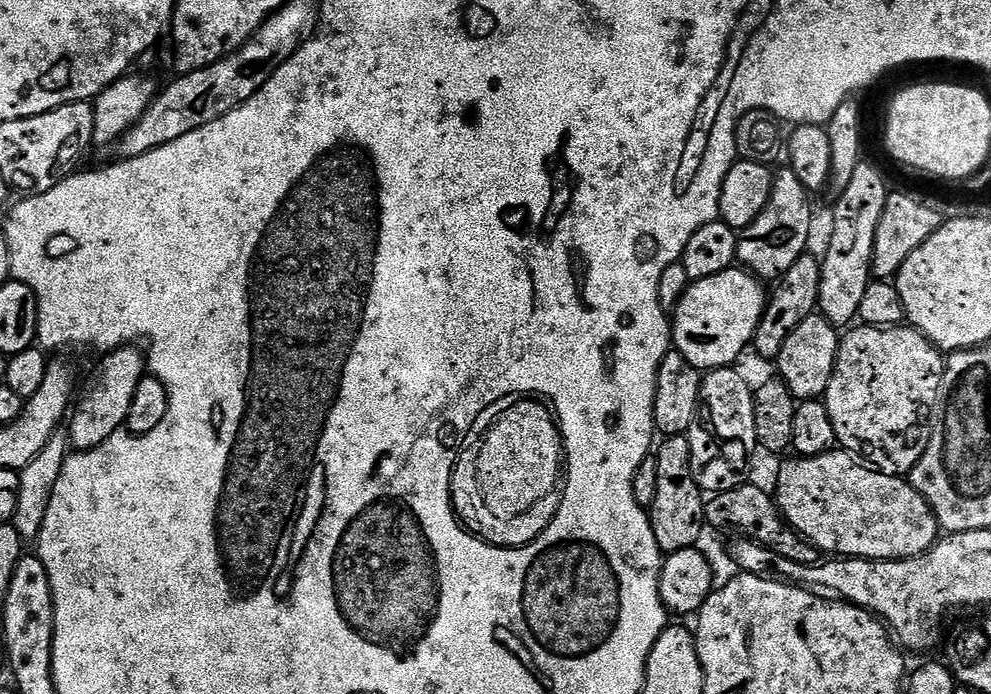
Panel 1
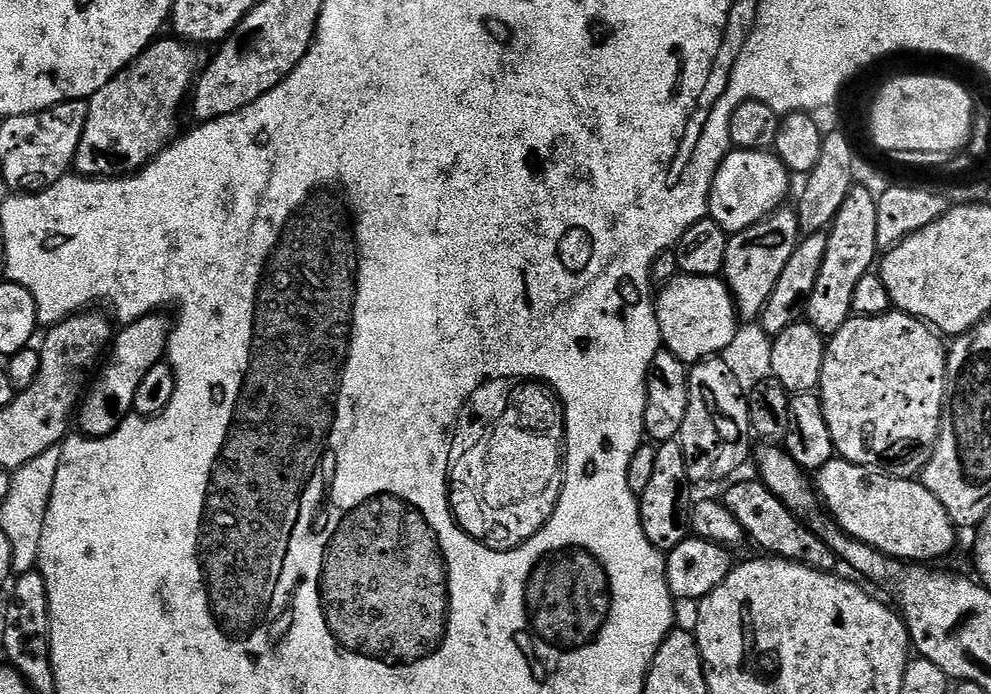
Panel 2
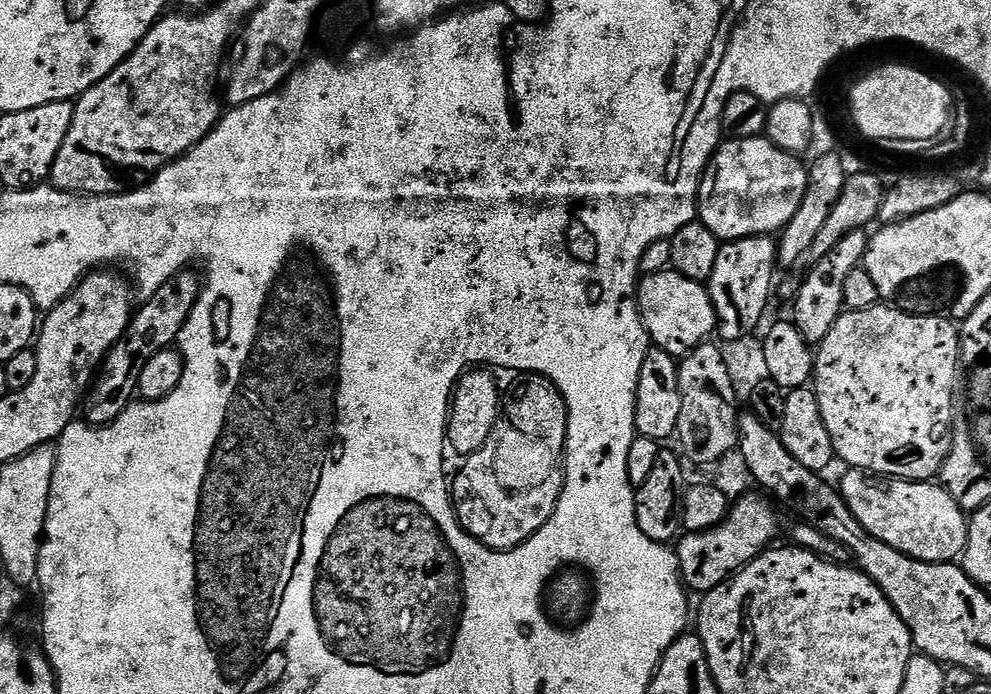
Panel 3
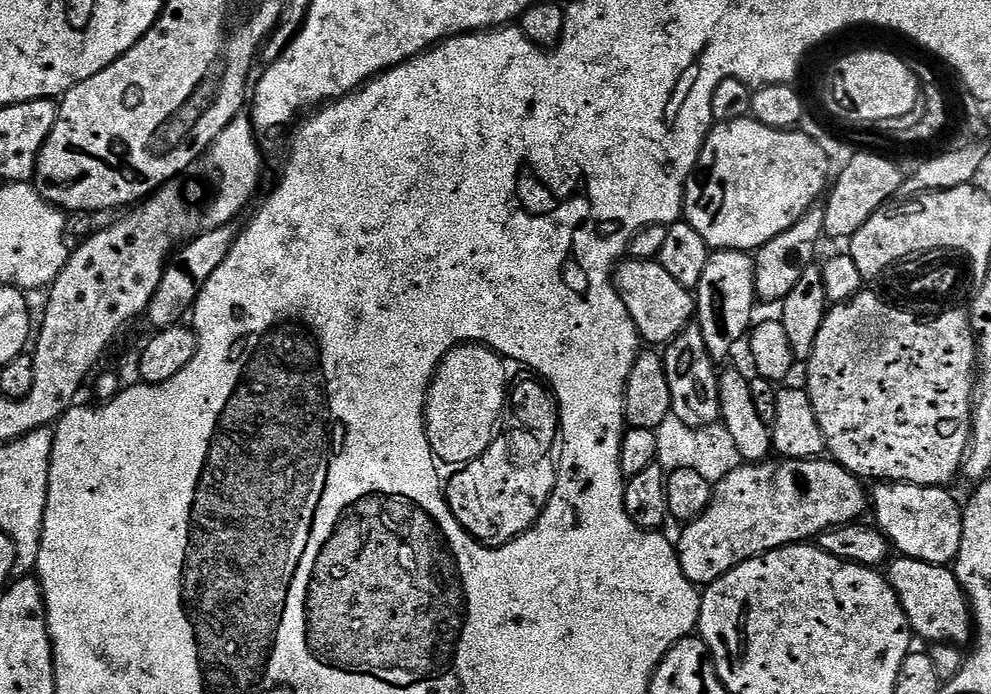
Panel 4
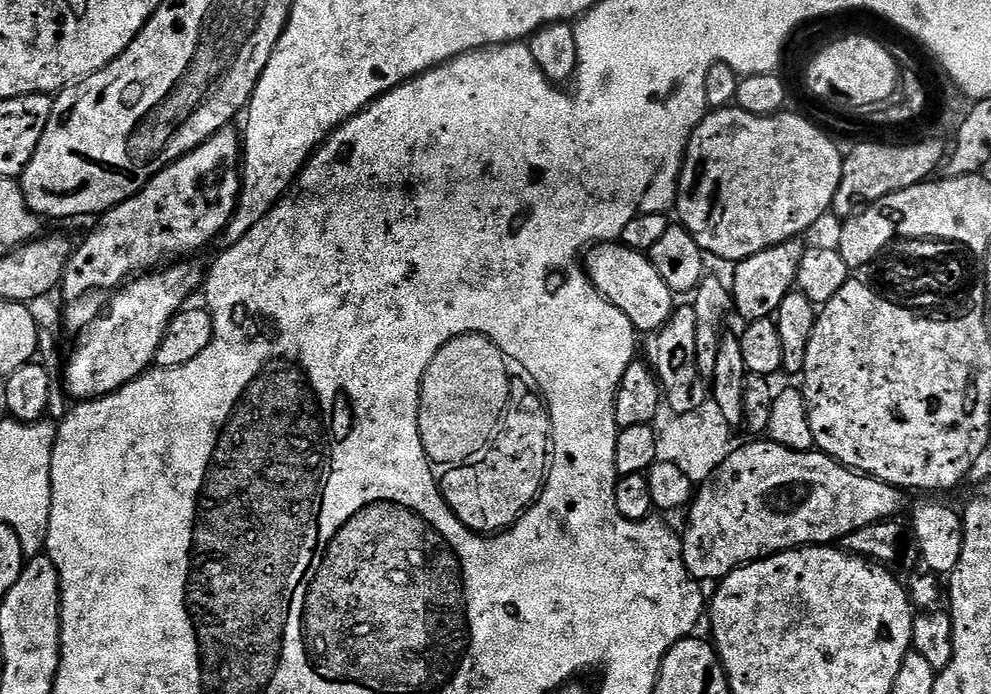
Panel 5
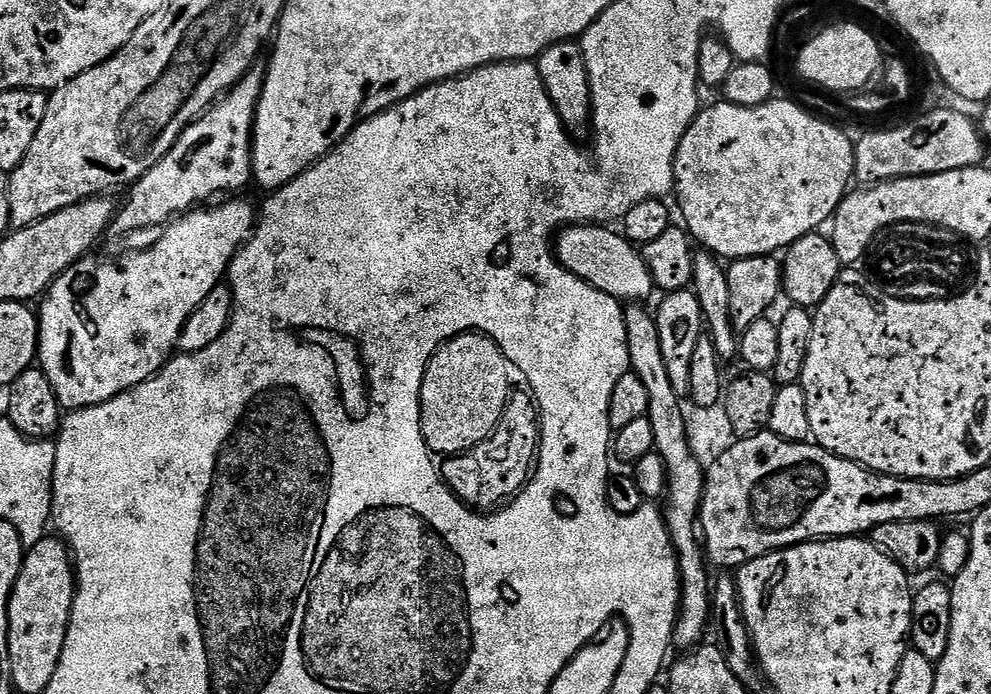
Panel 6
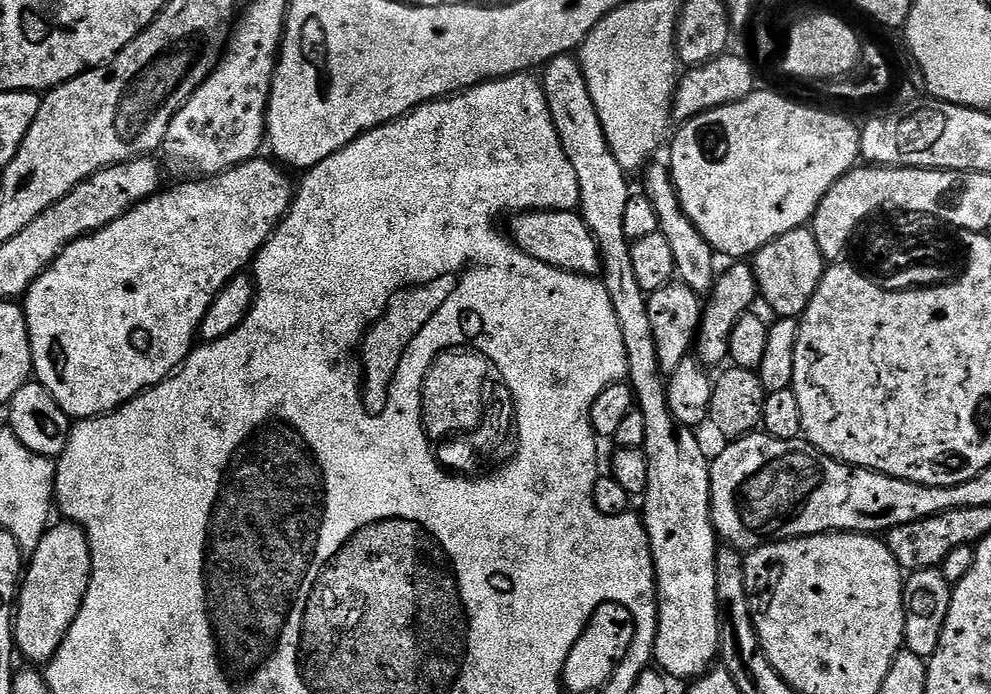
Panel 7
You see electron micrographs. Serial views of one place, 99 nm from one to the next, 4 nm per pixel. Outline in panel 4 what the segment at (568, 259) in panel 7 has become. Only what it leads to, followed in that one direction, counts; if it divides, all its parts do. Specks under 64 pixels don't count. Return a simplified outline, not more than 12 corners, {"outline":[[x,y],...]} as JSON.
{"outline":[[625,259],[614,283],[645,345],[693,323],[693,293],[656,260]]}

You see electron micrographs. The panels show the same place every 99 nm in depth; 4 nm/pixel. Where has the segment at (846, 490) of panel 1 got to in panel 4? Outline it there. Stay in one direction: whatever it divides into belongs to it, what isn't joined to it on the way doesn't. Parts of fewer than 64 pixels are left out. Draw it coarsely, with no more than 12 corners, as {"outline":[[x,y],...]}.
{"outline":[[880,482],[875,527],[927,564],[951,565],[964,513],[944,486]]}

